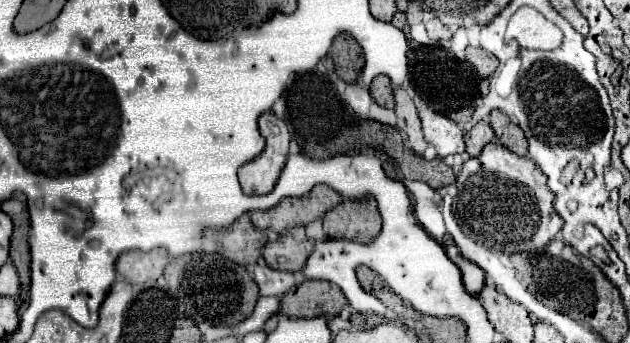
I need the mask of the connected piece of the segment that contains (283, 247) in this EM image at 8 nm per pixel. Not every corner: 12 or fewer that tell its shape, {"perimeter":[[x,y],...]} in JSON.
{"perimeter":[[305,226],[267,242],[263,258],[271,268],[297,272],[315,242]]}

